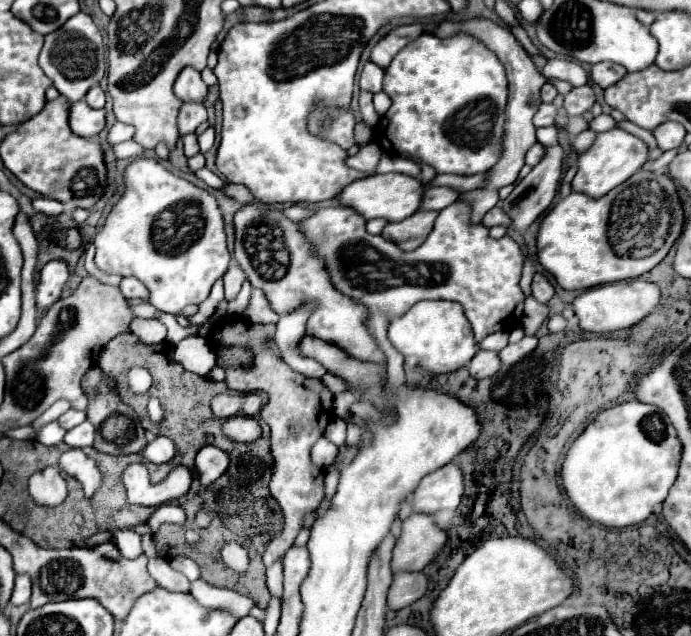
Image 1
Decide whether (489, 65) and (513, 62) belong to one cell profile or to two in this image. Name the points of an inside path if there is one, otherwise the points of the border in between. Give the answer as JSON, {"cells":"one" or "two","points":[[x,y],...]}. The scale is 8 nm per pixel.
{"cells":"two","points":[[442,38],[448,38],[448,36],[453,36],[458,32],[467,32],[475,36],[475,38],[479,38],[502,61],[509,84],[505,118]]}

